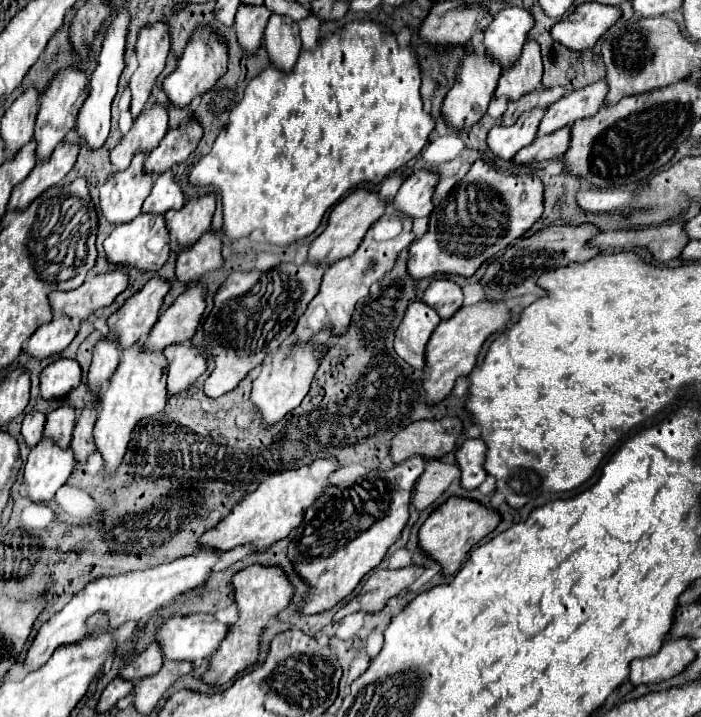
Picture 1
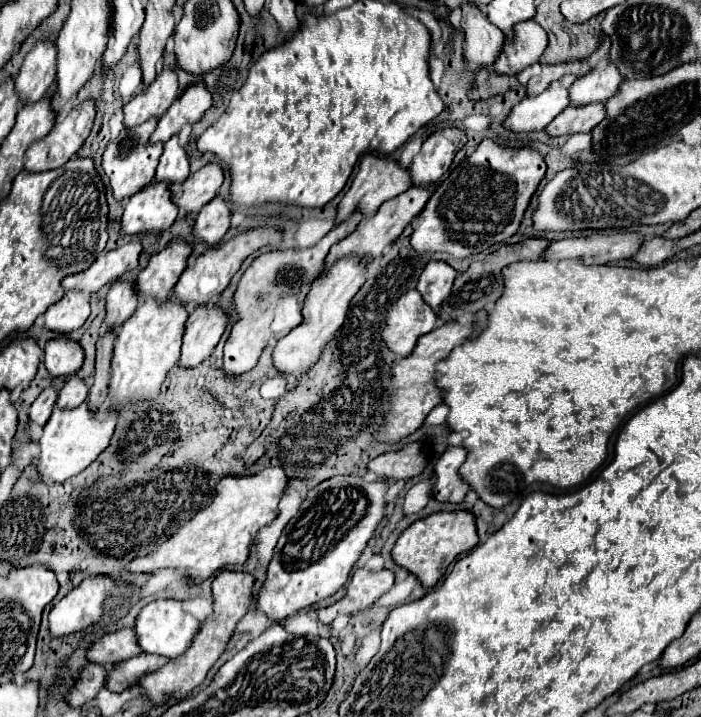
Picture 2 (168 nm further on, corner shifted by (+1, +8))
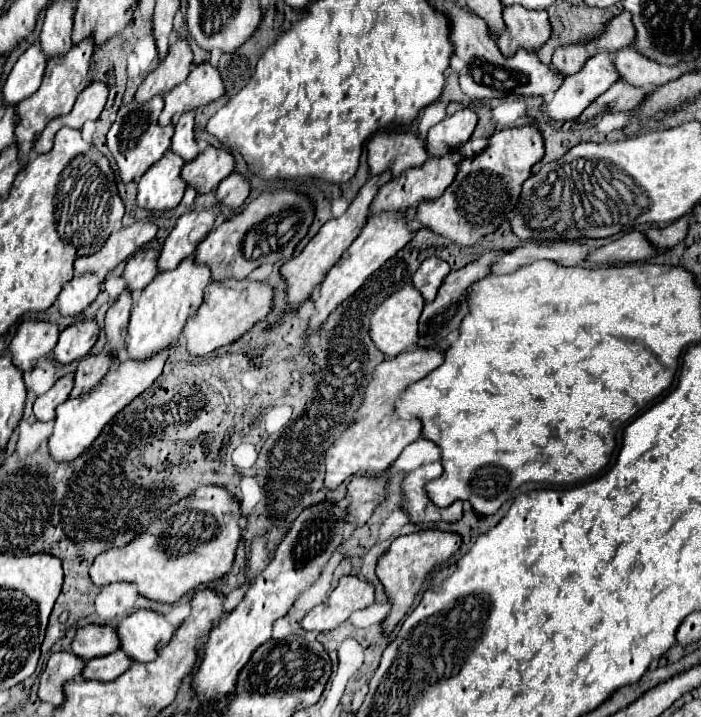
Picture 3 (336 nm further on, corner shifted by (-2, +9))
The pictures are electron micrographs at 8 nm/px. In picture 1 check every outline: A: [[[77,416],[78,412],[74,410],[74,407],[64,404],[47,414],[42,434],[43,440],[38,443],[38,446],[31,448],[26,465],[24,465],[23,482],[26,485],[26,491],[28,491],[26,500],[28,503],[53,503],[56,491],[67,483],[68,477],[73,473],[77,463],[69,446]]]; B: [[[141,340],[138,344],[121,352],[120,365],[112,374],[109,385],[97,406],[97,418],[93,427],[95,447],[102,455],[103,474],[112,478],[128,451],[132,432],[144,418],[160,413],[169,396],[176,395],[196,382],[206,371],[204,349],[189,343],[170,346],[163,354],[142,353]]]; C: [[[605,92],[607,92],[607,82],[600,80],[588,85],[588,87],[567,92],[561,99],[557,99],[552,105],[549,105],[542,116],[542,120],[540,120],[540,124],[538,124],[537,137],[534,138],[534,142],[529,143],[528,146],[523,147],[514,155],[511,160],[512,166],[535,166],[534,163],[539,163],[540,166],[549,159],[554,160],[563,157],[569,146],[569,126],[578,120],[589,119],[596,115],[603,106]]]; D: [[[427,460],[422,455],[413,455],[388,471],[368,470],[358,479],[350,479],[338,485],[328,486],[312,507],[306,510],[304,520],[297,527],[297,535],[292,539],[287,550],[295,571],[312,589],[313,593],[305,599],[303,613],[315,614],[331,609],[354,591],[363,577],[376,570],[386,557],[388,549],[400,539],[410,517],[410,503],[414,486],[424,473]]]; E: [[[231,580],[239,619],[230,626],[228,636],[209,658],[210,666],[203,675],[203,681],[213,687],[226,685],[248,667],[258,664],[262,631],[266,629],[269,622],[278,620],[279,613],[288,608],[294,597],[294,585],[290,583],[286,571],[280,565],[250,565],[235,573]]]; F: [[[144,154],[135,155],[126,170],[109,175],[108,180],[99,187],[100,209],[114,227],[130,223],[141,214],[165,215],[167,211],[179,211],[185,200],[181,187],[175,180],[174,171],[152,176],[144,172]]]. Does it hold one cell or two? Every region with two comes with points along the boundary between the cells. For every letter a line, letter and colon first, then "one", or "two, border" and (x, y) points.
A: two, border (43, 440), (51, 439), (63, 449), (68, 448)
B: two, border (163, 354), (166, 360), (164, 385), (169, 395)
C: two, border (568, 127), (562, 126), (549, 134), (537, 136)
D: one
E: one
F: two, border (156, 177), (150, 192), (140, 207), (141, 213)

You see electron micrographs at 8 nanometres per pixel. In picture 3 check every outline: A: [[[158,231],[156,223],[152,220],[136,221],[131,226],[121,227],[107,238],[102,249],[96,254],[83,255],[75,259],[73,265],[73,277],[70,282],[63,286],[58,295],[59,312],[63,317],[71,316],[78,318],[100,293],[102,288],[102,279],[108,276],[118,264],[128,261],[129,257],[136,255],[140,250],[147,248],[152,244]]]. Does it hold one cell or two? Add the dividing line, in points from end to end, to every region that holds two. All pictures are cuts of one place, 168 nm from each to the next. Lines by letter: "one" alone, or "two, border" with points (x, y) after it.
A: two, border (73, 275), (93, 273), (102, 278)

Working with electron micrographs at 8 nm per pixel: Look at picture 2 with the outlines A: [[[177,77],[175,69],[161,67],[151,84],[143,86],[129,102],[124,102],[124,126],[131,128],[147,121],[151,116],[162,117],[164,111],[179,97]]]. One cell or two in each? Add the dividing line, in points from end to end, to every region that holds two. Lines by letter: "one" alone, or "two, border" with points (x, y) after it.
A: one

